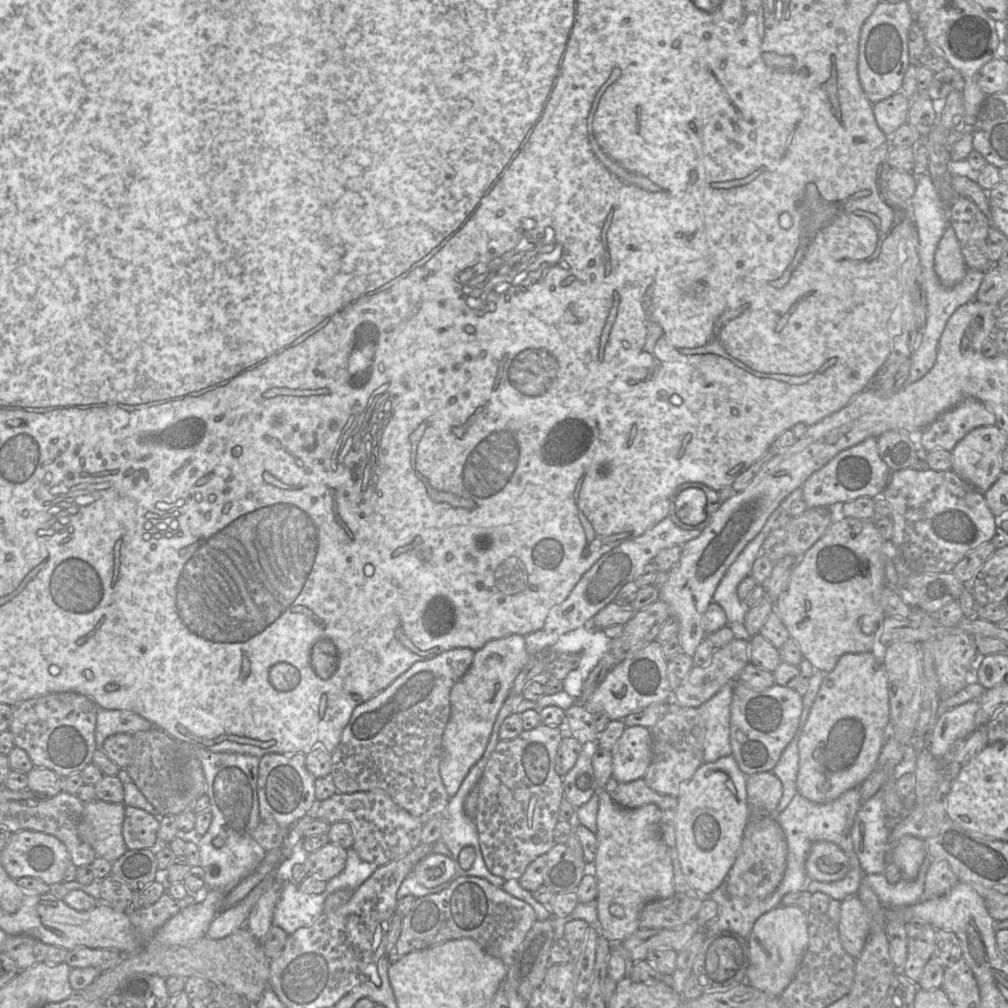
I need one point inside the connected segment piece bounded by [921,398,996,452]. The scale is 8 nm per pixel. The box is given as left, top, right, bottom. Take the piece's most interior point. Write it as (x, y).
(953, 425)

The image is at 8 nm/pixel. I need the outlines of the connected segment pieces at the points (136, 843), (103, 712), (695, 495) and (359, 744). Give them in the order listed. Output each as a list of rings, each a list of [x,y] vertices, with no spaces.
[[[125,806],[122,836],[128,850],[151,849],[156,843],[159,819],[144,810]]]
[[[99,708],[95,728],[96,748],[102,750],[105,739],[111,735],[121,733],[133,735],[153,727],[151,722],[132,711]]]
[[[697,488],[681,489],[674,498],[677,517],[687,525],[696,527],[706,519],[707,497]]]
[[[457,648],[416,662],[385,689],[357,706],[332,752],[332,775],[341,793],[382,789],[426,823],[446,810],[448,795],[439,765],[442,737],[451,713],[453,686],[469,669],[475,651]]]

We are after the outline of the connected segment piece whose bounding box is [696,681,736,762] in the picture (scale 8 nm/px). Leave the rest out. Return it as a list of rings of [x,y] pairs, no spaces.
[[[728,682],[710,700],[696,708],[706,729],[704,762],[714,762],[732,754],[730,705],[735,682]]]

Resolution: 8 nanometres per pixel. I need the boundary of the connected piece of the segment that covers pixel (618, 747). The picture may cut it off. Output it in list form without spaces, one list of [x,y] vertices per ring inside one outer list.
[[[643,726],[626,727],[611,749],[612,778],[631,782],[644,777],[651,762],[651,732]]]

